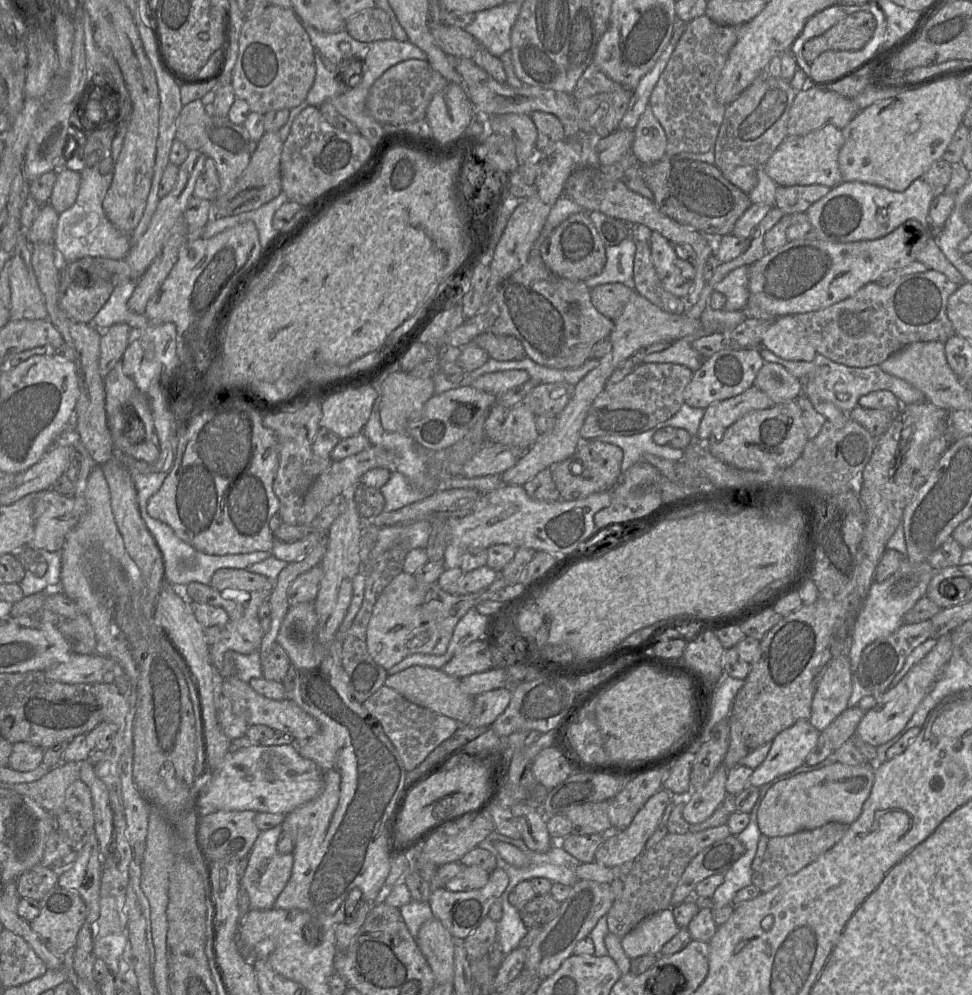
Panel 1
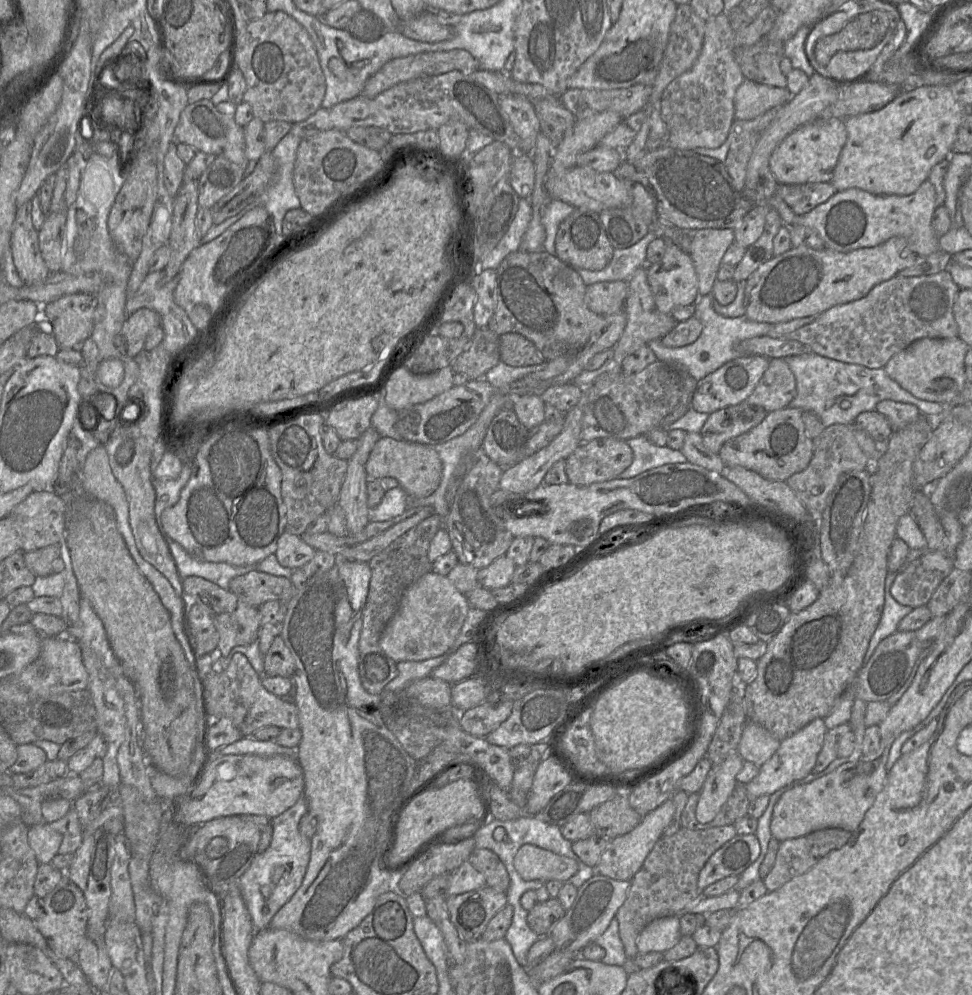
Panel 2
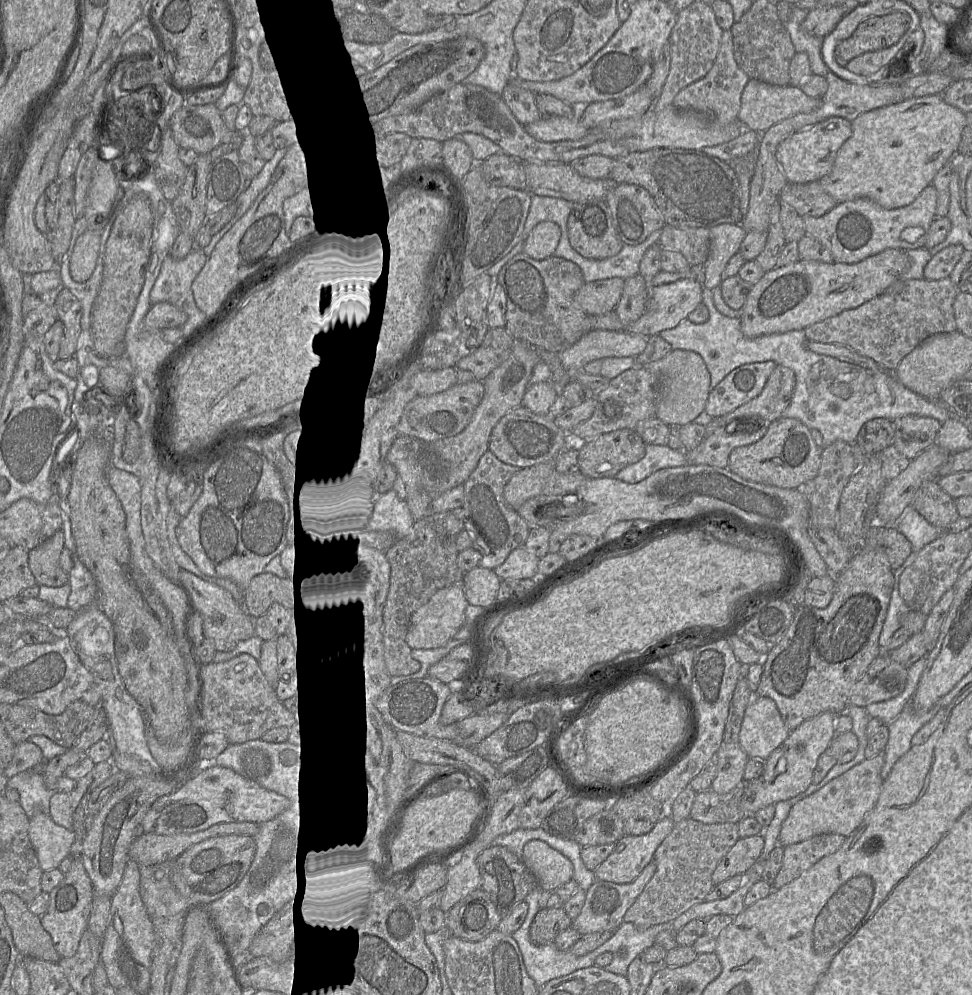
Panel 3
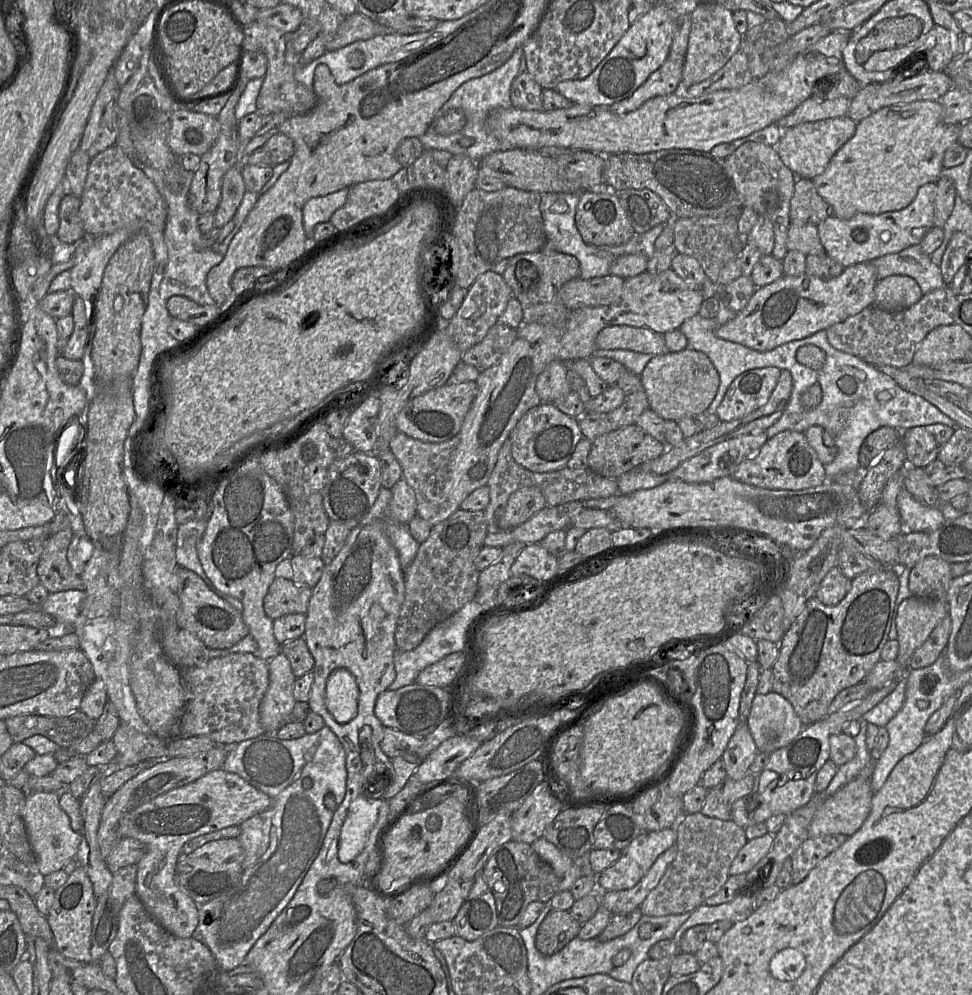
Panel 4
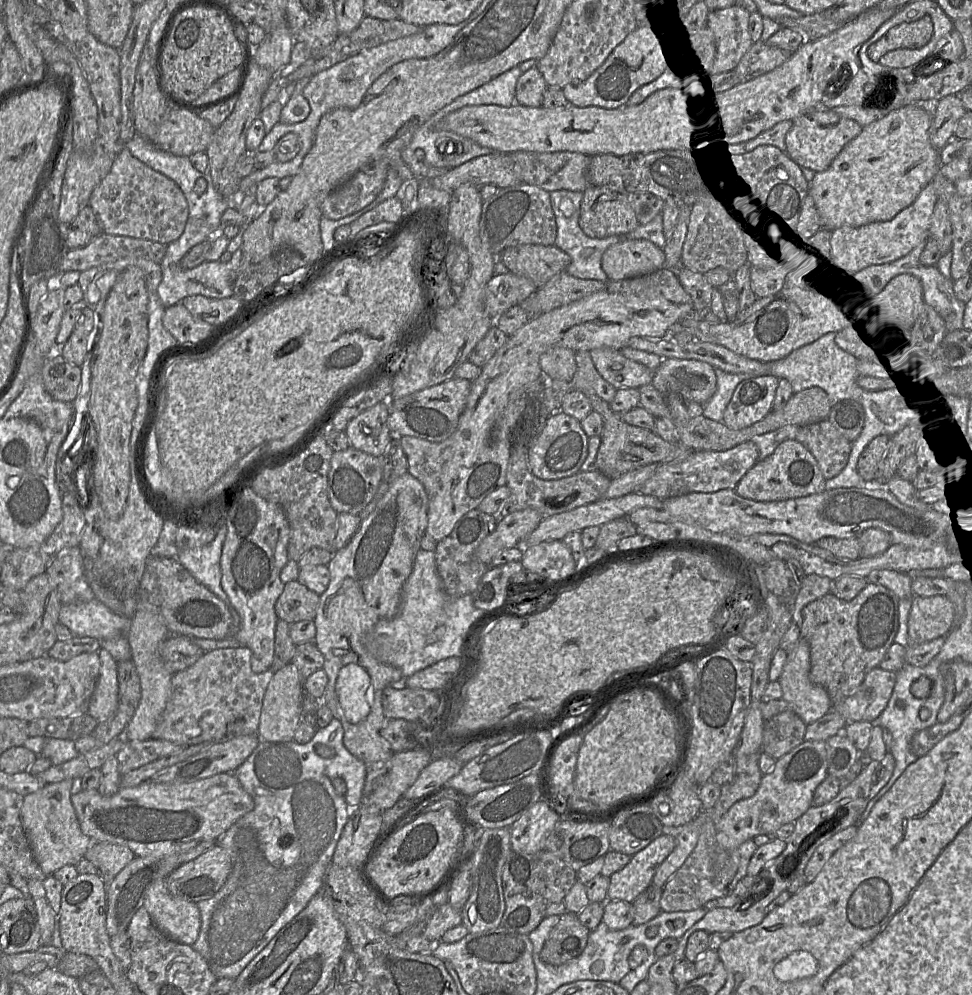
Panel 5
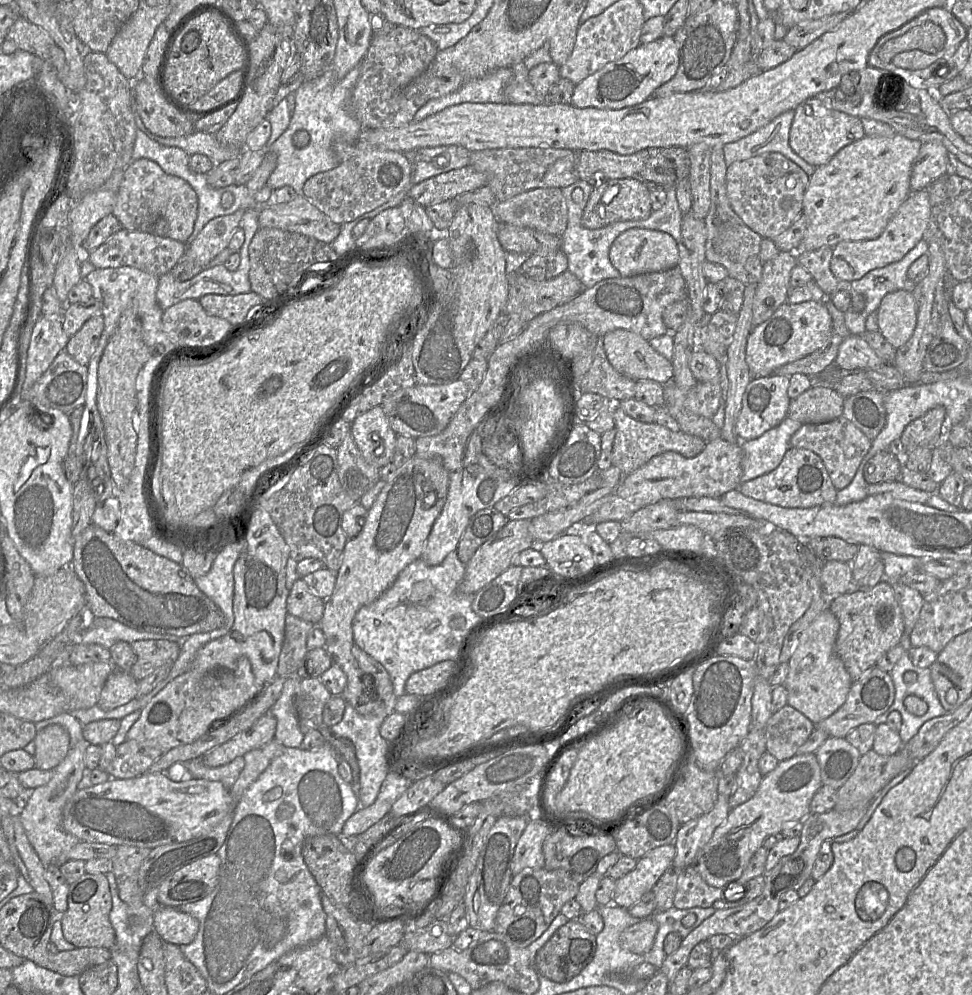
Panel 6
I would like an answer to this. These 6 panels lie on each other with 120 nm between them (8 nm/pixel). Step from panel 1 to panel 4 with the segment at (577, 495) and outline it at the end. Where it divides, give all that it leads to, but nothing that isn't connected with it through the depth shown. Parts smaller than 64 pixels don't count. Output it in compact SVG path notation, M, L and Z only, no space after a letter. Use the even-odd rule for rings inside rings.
M632 424L593 440L588 456L588 466L591 471L603 477L617 479L622 474L640 467L643 463L657 459L667 448L665 443L659 442L636 424Z

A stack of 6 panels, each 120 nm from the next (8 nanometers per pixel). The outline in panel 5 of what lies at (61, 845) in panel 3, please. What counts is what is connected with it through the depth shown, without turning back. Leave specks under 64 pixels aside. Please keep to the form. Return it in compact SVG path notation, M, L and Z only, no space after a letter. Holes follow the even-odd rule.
M66 779L46 784L34 793L24 796L21 822L33 855L44 875L52 875L66 865L76 865L84 858L93 840L82 833L71 802L74 780Z

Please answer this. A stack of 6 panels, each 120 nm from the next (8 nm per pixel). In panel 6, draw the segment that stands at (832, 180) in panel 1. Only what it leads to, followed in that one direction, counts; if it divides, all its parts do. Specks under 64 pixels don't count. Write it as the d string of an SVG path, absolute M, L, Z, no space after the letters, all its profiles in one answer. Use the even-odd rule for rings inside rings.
M812 97L795 109L789 144L793 151L806 162L819 167L827 164L843 147L865 136L861 119L828 107L817 97Z

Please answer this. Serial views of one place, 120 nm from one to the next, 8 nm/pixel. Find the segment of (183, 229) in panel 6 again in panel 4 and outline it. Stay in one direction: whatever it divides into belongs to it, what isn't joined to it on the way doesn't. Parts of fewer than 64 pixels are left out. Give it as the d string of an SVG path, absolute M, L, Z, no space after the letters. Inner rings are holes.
M121 111L115 145L92 157L83 192L79 217L87 236L111 234L130 224L151 224L164 231L167 206L154 182L133 161L137 152L130 138L128 120Z

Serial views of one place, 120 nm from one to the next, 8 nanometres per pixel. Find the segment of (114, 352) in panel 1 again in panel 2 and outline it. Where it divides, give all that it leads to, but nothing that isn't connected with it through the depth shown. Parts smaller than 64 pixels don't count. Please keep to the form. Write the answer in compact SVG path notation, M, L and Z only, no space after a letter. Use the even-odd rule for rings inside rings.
M141 308L127 315L121 330L126 343L126 353L130 357L136 357L141 353L148 334L160 326L160 323L158 313L148 308Z

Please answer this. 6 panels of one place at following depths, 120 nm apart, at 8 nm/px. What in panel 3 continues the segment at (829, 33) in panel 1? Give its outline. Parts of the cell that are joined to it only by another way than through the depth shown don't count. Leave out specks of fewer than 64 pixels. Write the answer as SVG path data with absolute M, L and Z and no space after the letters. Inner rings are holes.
M905 12L871 16L863 20L853 34L841 41L835 49L835 60L840 66L866 52L878 51L895 45L908 35L912 23Z

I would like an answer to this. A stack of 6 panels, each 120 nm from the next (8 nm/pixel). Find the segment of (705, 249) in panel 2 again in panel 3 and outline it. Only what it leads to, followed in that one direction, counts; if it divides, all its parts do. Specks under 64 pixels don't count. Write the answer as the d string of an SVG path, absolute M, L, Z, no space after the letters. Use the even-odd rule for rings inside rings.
M724 223L710 228L710 249L703 266L707 289L714 289L723 280L723 271L733 255L739 252L747 231L739 224Z

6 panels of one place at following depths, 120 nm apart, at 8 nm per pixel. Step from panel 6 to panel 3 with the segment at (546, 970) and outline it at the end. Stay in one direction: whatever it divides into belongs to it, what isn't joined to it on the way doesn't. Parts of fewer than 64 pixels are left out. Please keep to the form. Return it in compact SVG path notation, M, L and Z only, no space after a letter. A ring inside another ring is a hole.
M564 908L540 909L530 927L530 939L536 945L553 943L555 938L572 925L572 919Z

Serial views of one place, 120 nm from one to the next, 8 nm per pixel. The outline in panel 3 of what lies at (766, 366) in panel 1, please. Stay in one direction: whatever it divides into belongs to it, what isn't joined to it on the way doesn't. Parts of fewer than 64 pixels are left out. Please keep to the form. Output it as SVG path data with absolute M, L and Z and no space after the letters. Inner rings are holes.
M776 365L775 369L769 376L762 392L751 401L742 406L739 406L726 415L712 419L710 424L706 426L705 436L711 435L718 427L726 427L727 424L731 421L742 417L760 417L764 420L763 426L768 426L771 422L782 417L782 413L790 405L795 389L795 384L796 380L793 370L785 366Z

